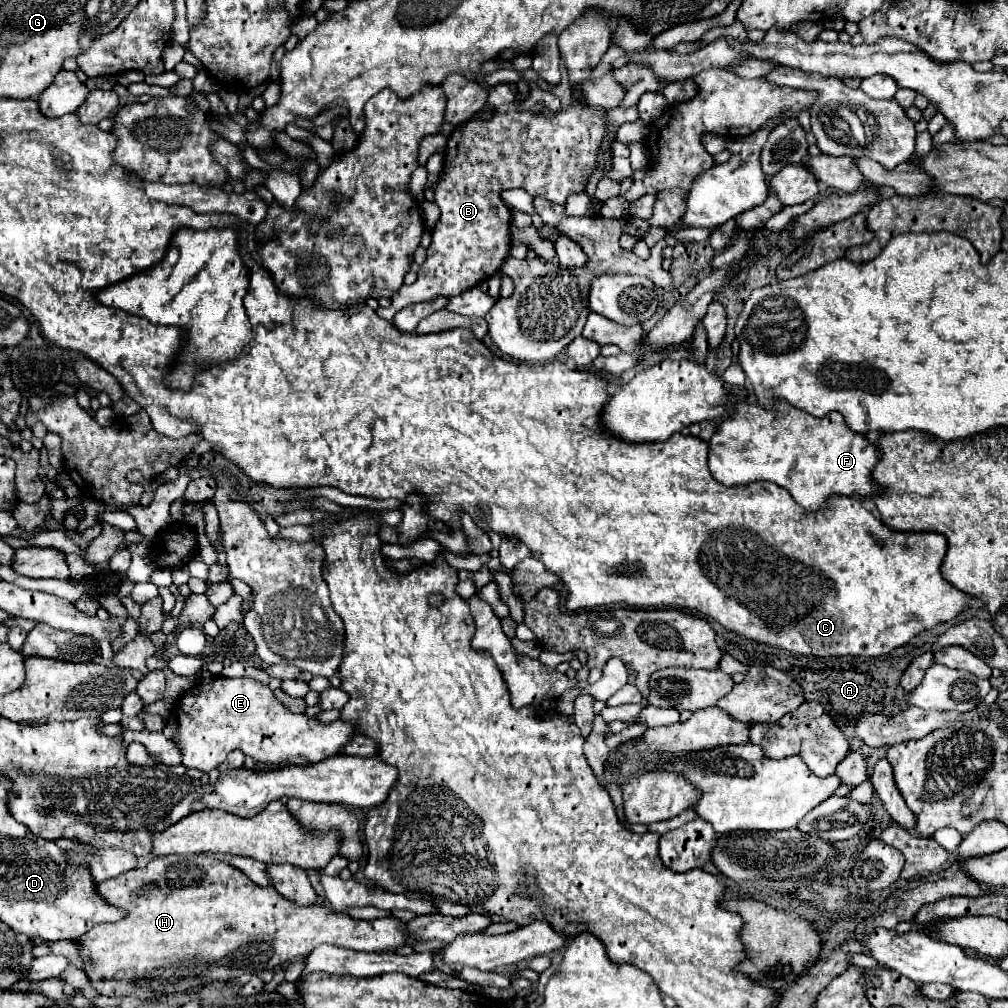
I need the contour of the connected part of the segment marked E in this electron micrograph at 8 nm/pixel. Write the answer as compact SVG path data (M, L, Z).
M219 676L211 682L199 682L181 696L177 711L172 715L179 722L179 738L175 742L183 752L183 764L203 772L219 766L229 750L235 748L243 750L243 754L251 756L255 762L265 764L287 764L291 758L319 762L339 754L341 746L353 736L353 728L347 722L335 720L325 726L305 714L289 712L269 686L249 678Z

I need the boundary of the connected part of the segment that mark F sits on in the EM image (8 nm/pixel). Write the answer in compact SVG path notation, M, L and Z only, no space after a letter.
M739 398L731 416L727 416L715 434L709 440L709 470L711 476L725 486L745 486L751 482L773 482L793 496L797 504L801 504L807 512L817 512L823 508L825 498L829 494L851 496L853 492L861 496L879 494L879 486L871 482L871 470L879 460L873 444L865 440L863 434L855 434L845 426L845 420L837 412L829 412L823 418L815 418L799 408L789 406L787 402L777 400L777 410L767 410L759 402L749 402L747 398Z

